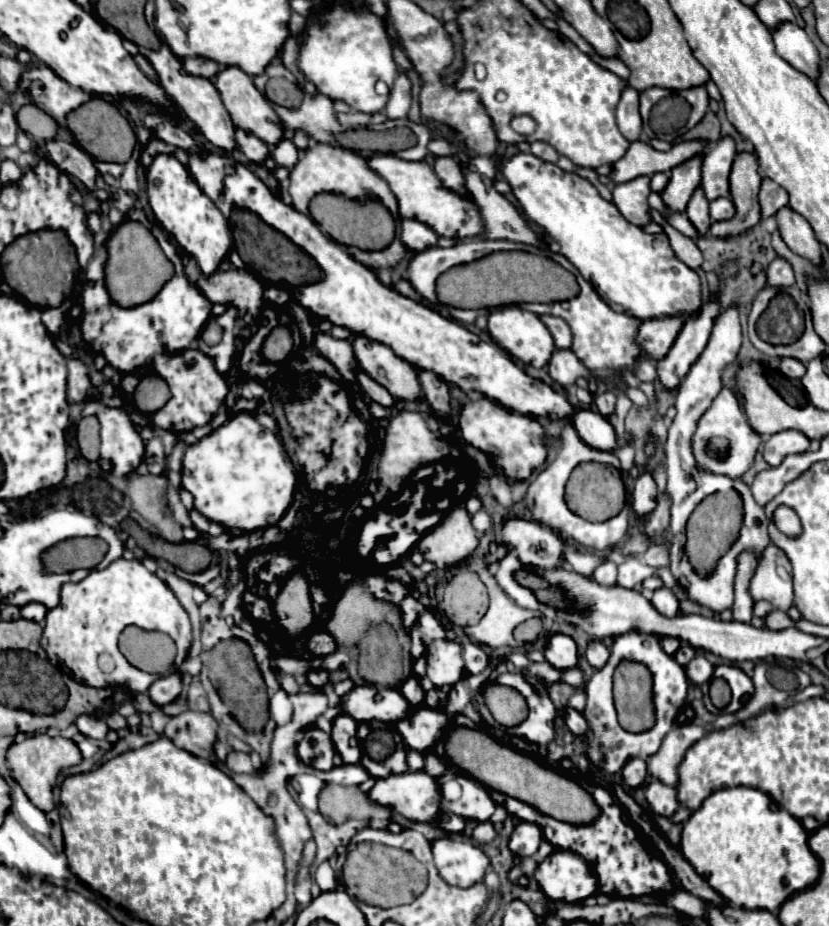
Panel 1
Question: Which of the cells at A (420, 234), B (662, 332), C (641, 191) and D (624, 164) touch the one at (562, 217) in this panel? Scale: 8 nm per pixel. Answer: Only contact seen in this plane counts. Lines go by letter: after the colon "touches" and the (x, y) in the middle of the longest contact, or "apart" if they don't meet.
A: apart
B: touches (664, 316)
C: touches (624, 216)
D: apart

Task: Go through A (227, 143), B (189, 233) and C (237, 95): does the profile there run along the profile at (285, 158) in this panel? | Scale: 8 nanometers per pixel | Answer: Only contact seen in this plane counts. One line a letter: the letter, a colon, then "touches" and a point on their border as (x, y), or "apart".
A: apart
B: apart
C: touches (278, 142)

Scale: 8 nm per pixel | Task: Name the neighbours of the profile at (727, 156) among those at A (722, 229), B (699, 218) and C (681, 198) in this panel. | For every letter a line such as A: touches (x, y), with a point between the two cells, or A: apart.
A: touches (730, 174)
B: touches (703, 192)
C: touches (701, 170)

